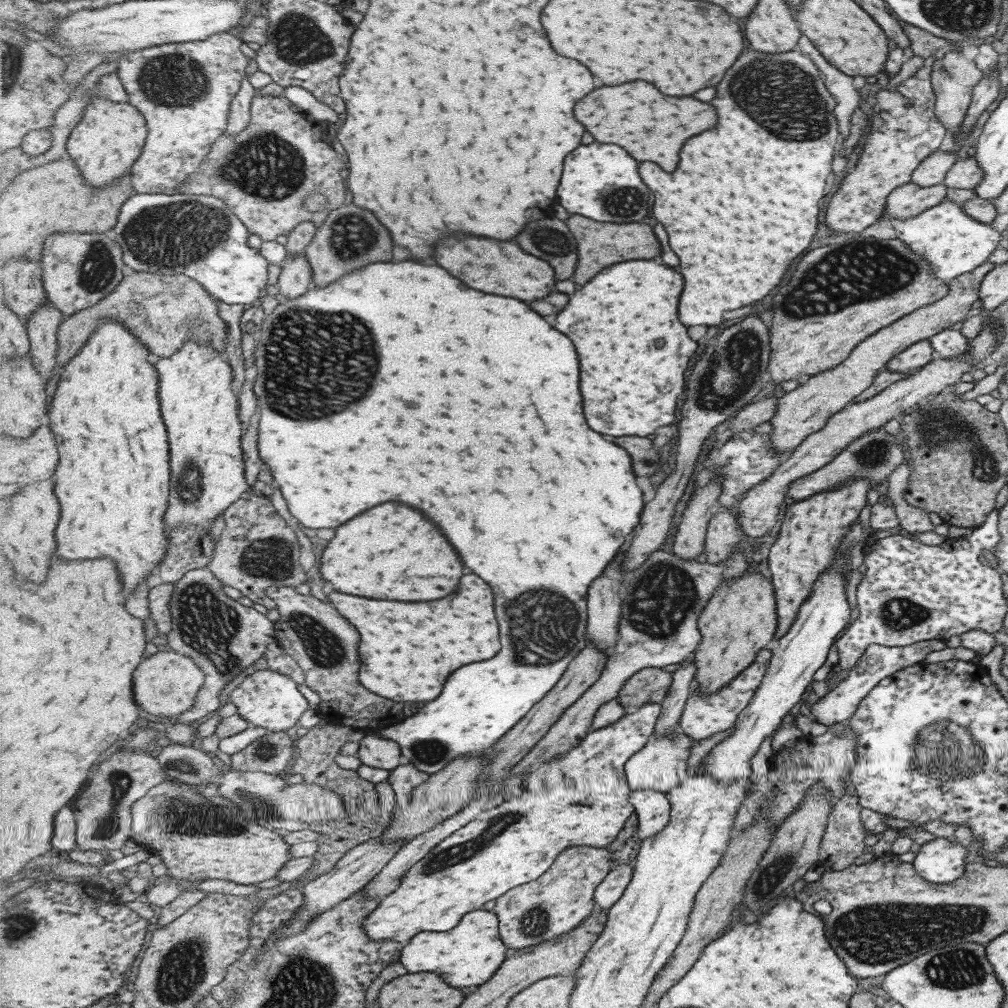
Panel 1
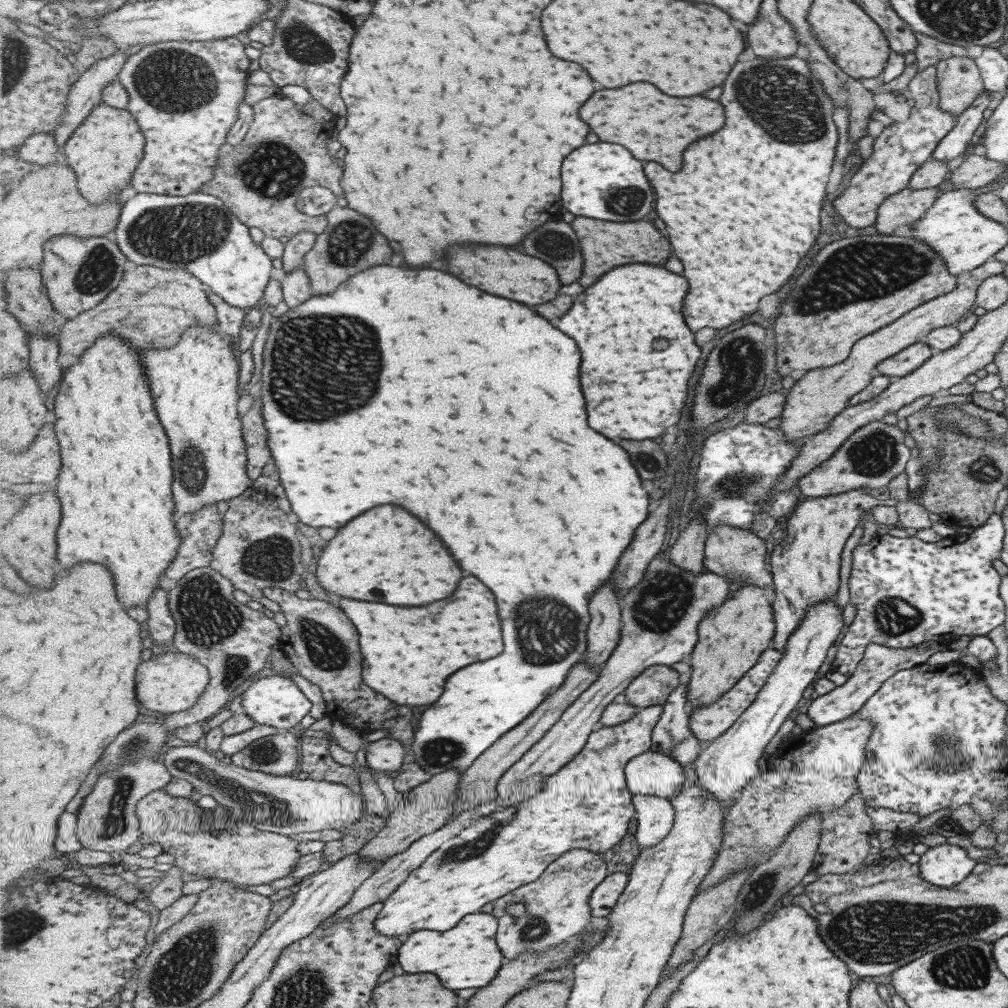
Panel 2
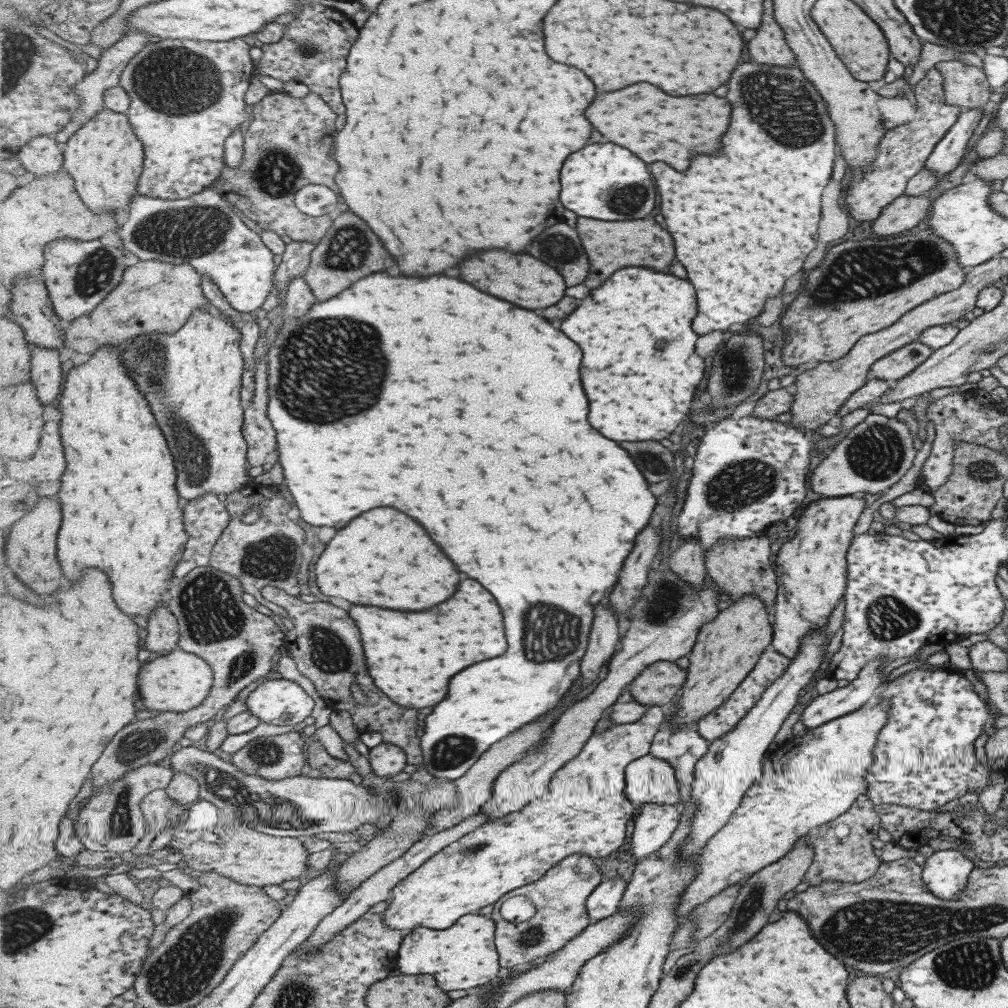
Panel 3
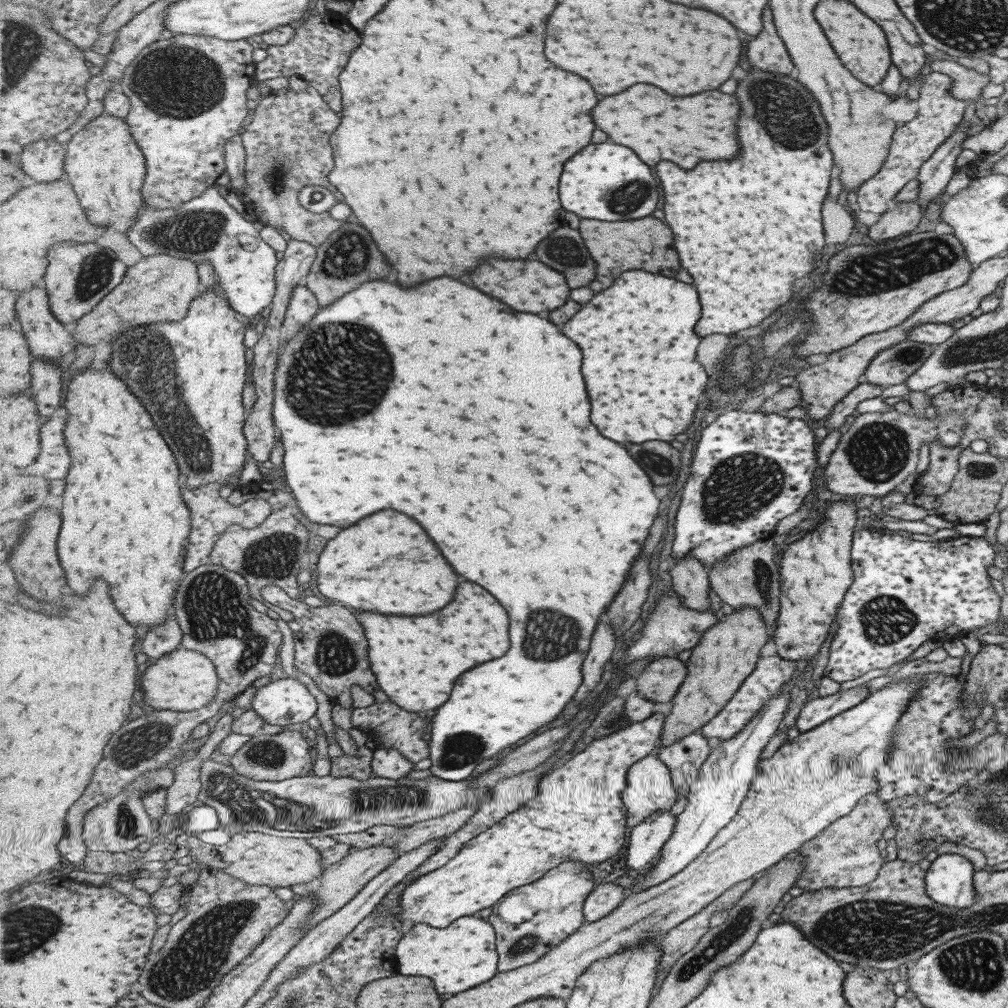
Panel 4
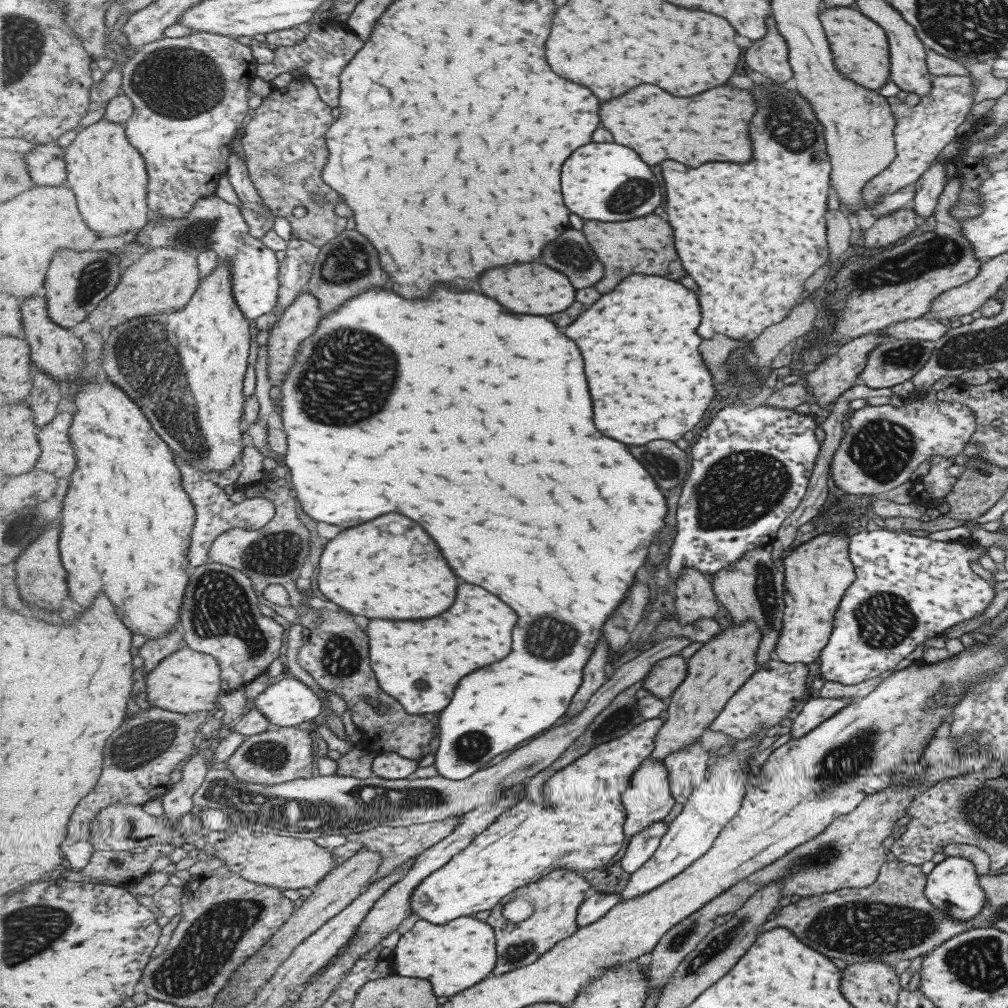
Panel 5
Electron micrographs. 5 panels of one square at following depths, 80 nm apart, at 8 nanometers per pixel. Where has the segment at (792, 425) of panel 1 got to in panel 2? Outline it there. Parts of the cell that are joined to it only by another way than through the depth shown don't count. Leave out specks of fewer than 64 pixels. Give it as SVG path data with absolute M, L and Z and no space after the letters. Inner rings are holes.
M994 258L981 264L977 268L956 275L956 285L951 292L933 298L912 308L909 312L890 322L887 326L856 340L846 360L833 367L815 368L804 372L803 377L793 384L785 396L785 406L779 416L779 431L786 440L808 439L814 433L823 431L829 422L846 408L847 401L853 395L861 392L871 383L871 372L879 362L897 354L923 338L935 328L955 325L957 320L971 308L975 300L976 288L984 278L1003 272L1003 262Z

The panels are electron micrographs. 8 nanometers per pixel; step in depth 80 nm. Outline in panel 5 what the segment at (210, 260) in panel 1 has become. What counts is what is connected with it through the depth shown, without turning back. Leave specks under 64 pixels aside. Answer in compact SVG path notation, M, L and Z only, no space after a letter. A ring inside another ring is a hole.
M213 195L201 199L193 211L182 219L167 217L158 221L152 216L145 231L138 234L136 242L141 242L143 244L141 247L145 251L170 246L175 249L185 249L198 256L206 250L214 250L218 262L230 260L230 269L234 272L234 297L247 318L259 318L267 312L273 312L278 306L282 283L281 263L275 256L276 250L269 248L260 238L251 234L251 227L247 224L241 207L225 202L219 196Z

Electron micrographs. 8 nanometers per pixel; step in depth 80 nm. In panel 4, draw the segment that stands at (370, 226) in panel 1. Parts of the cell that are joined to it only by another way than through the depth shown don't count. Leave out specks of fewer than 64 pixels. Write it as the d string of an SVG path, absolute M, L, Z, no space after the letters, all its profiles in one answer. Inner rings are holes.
M359 222L343 224L318 247L318 255L307 277L307 286L316 294L321 307L333 304L352 290L369 280L397 280L395 268L387 262L387 256L379 250L373 236Z

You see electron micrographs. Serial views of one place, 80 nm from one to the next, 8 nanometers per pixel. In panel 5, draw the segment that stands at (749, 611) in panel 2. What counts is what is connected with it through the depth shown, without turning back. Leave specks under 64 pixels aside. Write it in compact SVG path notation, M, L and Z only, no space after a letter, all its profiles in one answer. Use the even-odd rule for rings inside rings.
M747 619L745 624L732 624L714 636L689 658L689 674L684 683L671 696L668 719L656 736L656 747L651 757L663 761L672 752L690 747L710 724L722 714L727 703L757 670L757 650L762 634L755 621Z

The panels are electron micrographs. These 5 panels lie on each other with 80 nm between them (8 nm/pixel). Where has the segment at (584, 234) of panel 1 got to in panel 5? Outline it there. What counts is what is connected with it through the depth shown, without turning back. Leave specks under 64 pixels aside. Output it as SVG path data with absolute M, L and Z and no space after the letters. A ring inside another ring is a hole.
M657 214L619 224L603 224L599 220L587 220L583 232L587 232L587 238L591 240L591 246L595 248L599 260L607 264L607 276L603 278L603 284L597 284L597 290L601 294L615 290L615 286L631 274L655 274L655 276L667 276L669 280L679 280L681 276L687 274L675 248L673 228L667 220L663 220Z

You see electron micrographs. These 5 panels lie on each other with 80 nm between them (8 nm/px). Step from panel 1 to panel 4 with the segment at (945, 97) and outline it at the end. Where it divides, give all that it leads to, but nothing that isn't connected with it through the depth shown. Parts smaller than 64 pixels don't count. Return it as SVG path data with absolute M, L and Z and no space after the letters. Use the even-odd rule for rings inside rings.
M931 60L930 72L940 72L952 80L950 94L957 100L980 102L981 89L988 83L988 75L979 74L971 68L967 68L958 60Z

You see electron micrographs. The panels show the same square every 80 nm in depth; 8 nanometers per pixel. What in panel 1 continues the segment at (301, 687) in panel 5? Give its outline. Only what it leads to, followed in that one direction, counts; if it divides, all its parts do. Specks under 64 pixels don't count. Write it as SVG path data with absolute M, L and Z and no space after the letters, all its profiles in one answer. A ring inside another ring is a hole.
M262 669L244 678L243 684L235 688L228 699L238 708L238 713L252 726L267 728L270 733L293 730L299 718L309 710L307 698L299 692L297 682L288 675L275 670Z

